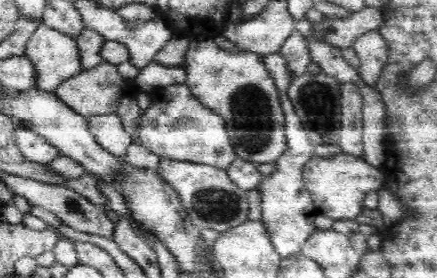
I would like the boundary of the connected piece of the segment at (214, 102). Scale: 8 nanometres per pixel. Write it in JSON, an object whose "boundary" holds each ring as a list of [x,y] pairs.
{"boundary":[[[197,39],[190,41],[181,65],[186,70],[186,85],[189,87],[191,94],[195,95],[208,109],[223,117],[237,157],[259,166],[273,163],[287,150],[287,133],[285,133],[285,113],[282,109],[282,99],[273,77],[263,63],[262,55],[245,50],[233,53],[219,49],[219,45],[215,44],[213,39]]]}

